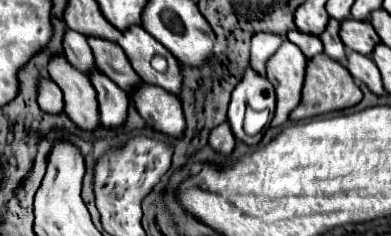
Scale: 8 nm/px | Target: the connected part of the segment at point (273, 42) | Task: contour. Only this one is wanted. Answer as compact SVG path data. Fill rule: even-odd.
M255 33L253 43L251 43L251 61L249 61L251 69L255 69L255 73L265 75L265 63L279 49L281 41L283 39L273 33Z

